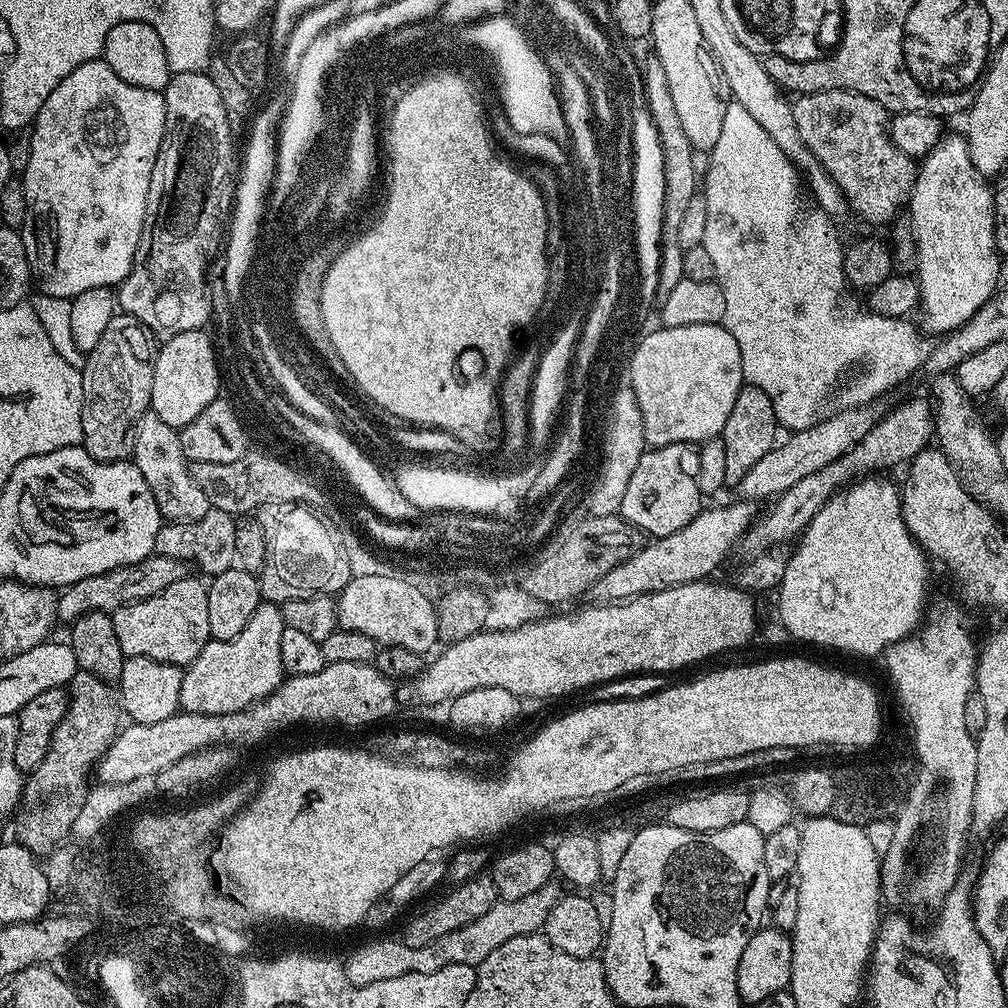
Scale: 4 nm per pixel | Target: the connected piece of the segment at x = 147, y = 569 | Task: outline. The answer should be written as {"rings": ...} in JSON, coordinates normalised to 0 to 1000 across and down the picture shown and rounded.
{"rings":[[[152,550],[136,560],[114,563],[105,569],[93,569],[93,573],[81,573],[81,577],[73,577],[57,590],[56,614],[70,617],[86,607],[116,607],[121,601],[161,589],[165,581],[173,581],[173,577],[184,574],[188,567],[188,561],[179,556]]]}

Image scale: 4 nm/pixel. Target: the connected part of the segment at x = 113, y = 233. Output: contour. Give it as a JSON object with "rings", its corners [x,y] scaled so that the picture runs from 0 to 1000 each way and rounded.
{"rings":[[[90,60],[73,73],[65,73],[54,89],[50,89],[50,97],[42,101],[42,109],[38,109],[30,132],[32,144],[30,145],[30,159],[22,172],[24,188],[26,188],[26,220],[22,227],[24,243],[26,244],[26,256],[32,265],[32,273],[38,279],[41,291],[53,293],[54,296],[62,296],[70,299],[71,295],[81,292],[81,288],[93,288],[94,286],[114,287],[129,272],[131,261],[135,255],[135,249],[141,236],[143,217],[145,216],[145,200],[149,192],[149,173],[153,173],[153,161],[157,157],[157,149],[161,145],[161,137],[165,133],[165,101],[162,91],[145,89],[141,85],[129,85],[129,81],[121,81],[113,69],[109,69],[107,63],[102,60]]]}

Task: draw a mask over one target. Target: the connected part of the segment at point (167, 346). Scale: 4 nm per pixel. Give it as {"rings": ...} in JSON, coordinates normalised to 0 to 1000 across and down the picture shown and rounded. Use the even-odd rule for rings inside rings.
{"rings":[[[185,327],[181,331],[166,334],[158,342],[153,363],[150,408],[176,427],[184,425],[208,399],[212,399],[219,386],[218,362],[214,356],[214,342],[209,332],[202,327]]]}

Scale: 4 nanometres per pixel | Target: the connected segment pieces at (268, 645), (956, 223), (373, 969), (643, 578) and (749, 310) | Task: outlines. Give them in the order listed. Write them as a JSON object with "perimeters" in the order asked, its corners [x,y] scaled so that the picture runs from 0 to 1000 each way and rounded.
{"perimeters":[[[[260,597],[256,605],[252,605],[252,613],[244,617],[244,622],[234,632],[207,635],[200,649],[196,649],[196,653],[183,663],[180,703],[192,708],[219,710],[244,706],[251,698],[266,691],[284,674],[276,637],[280,634],[282,622],[279,600]]],[[[955,134],[940,135],[930,142],[912,160],[909,184],[899,203],[905,209],[903,219],[910,240],[910,266],[907,274],[913,283],[912,309],[917,309],[916,324],[925,329],[941,331],[967,312],[980,298],[985,297],[992,282],[993,251],[988,245],[988,200],[986,187],[962,161],[962,149]]],[[[546,875],[530,887],[522,887],[522,891],[496,893],[490,899],[486,899],[486,903],[478,907],[478,911],[446,927],[438,927],[438,931],[418,940],[403,938],[397,931],[369,933],[366,937],[357,937],[346,946],[345,952],[340,953],[341,964],[352,980],[358,980],[371,974],[383,974],[387,970],[399,970],[399,966],[427,966],[431,962],[438,962],[438,958],[451,956],[475,958],[487,944],[498,938],[498,935],[506,935],[506,931],[511,929],[527,929],[535,926],[553,892],[554,884],[552,885],[551,876]]],[[[735,494],[730,498],[718,500],[715,504],[699,503],[681,522],[677,522],[677,526],[644,535],[637,546],[621,554],[621,558],[609,562],[609,565],[592,576],[590,594],[595,597],[622,597],[630,591],[665,585],[674,579],[705,572],[722,547],[737,537],[738,529],[752,511],[749,499]]],[[[729,101],[720,102],[720,117],[716,117],[716,133],[712,133],[712,141],[706,146],[706,150],[701,156],[700,170],[696,175],[696,192],[700,196],[700,232],[698,233],[697,243],[699,248],[704,251],[705,258],[708,259],[708,268],[710,269],[709,279],[714,283],[714,287],[716,288],[716,296],[720,296],[720,312],[718,313],[716,320],[719,327],[721,327],[724,331],[728,331],[728,339],[732,339],[732,351],[736,355],[736,371],[738,372],[738,376],[741,378],[741,380],[752,383],[752,387],[757,387],[757,389],[760,390],[760,395],[764,395],[764,403],[768,403],[768,415],[770,416],[771,422],[773,422],[775,426],[782,425],[781,428],[783,430],[798,428],[806,421],[811,419],[812,414],[814,412],[813,404],[816,403],[817,396],[819,396],[821,393],[821,385],[827,384],[828,381],[832,379],[833,372],[835,372],[836,369],[840,367],[840,365],[845,365],[848,363],[848,361],[857,363],[857,366],[855,366],[854,369],[850,371],[849,378],[847,378],[846,381],[842,383],[842,385],[837,385],[833,390],[830,391],[828,401],[830,406],[851,404],[853,402],[864,402],[866,399],[872,398],[872,393],[877,393],[880,391],[880,389],[887,388],[888,385],[892,383],[892,381],[899,380],[901,375],[907,369],[910,368],[910,370],[912,370],[919,354],[919,344],[917,345],[917,337],[915,334],[913,334],[914,326],[912,324],[909,326],[908,323],[904,321],[906,319],[904,316],[894,315],[891,313],[873,313],[870,312],[870,310],[864,308],[856,308],[857,310],[840,310],[840,308],[837,307],[835,303],[833,303],[833,289],[835,289],[836,286],[839,286],[839,279],[837,276],[837,252],[835,249],[835,241],[833,242],[833,234],[828,230],[827,227],[825,227],[826,219],[822,217],[822,215],[818,214],[816,210],[813,208],[805,208],[806,210],[800,211],[799,214],[794,211],[794,198],[792,195],[790,195],[790,175],[792,179],[792,173],[788,168],[786,160],[778,154],[778,150],[775,149],[773,145],[771,145],[771,143],[768,141],[768,137],[764,137],[764,133],[760,133],[760,129],[756,129],[756,125],[752,125],[752,121],[745,115],[744,109],[740,109],[740,105],[736,105],[735,103]]]]}

